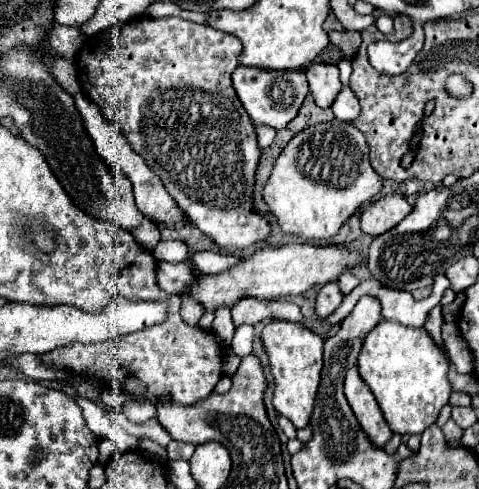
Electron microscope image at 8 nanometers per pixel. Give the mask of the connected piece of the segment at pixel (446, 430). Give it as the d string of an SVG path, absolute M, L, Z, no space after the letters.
M447 420L447 424L443 426L443 434L445 434L445 440L461 440L463 430L453 420Z

